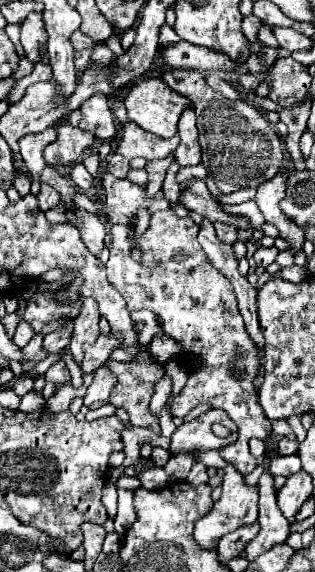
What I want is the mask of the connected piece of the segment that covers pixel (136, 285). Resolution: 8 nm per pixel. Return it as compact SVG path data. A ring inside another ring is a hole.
M171 209L153 213L149 229L141 237L135 237L135 239L129 239L131 233L125 225L113 225L111 227L111 257L105 265L107 267L107 279L127 301L129 313L139 311L139 309L151 309L159 317L163 331L183 345L185 357L203 359L205 365L201 369L193 369L189 373L187 385L173 399L171 413L173 413L173 417L183 417L185 413L189 413L199 403L211 403L213 407L223 409L237 423L239 439L235 441L235 445L223 447L219 453L227 463L231 463L243 475L247 475L255 469L255 457L249 453L247 441L251 437L265 439L271 433L271 421L265 417L261 405L257 403L257 391L253 387L255 375L257 375L259 365L261 365L259 351L255 351L255 345L251 345L251 339L243 327L243 319L241 319L239 309L237 309L235 291L233 291L229 279L209 263L207 255L203 253L203 249L197 241L197 233L199 233L199 227L195 225L195 221L191 217L177 217ZM133 249L141 251L141 263L131 257Z

